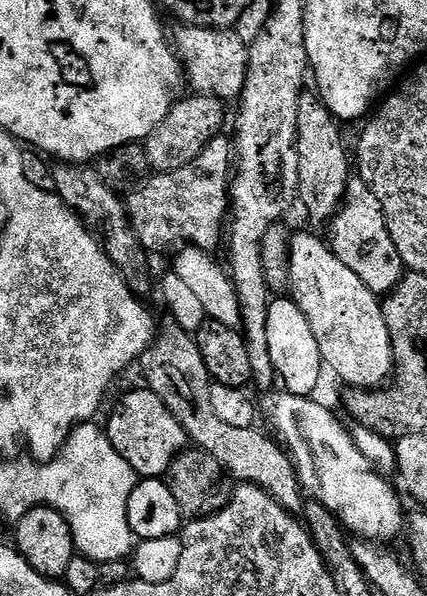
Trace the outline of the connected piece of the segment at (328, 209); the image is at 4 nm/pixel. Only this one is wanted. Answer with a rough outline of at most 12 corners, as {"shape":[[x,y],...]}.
{"shape":[[318,92],[297,111],[298,204],[315,225],[353,177],[340,126]]}

